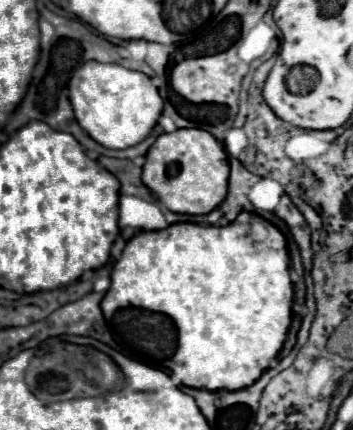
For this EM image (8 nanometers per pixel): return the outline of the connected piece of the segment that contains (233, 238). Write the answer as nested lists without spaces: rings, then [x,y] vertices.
[[[242,212],[232,224],[228,226],[200,226],[200,224],[192,224],[192,222],[180,222],[180,224],[172,224],[164,230],[156,230],[156,232],[140,232],[136,234],[124,248],[122,258],[116,262],[112,276],[110,276],[112,284],[106,292],[106,296],[102,298],[102,312],[104,318],[110,326],[110,332],[114,336],[114,340],[120,346],[120,352],[136,362],[142,362],[146,366],[156,366],[160,370],[166,370],[172,376],[182,378],[180,382],[184,386],[190,388],[204,388],[204,390],[244,390],[248,386],[252,386],[262,372],[268,368],[270,360],[276,358],[276,354],[280,352],[288,328],[290,328],[290,320],[292,320],[292,282],[290,282],[290,268],[288,268],[288,250],[286,250],[286,238],[284,234],[274,228],[270,222],[266,222],[264,218],[252,214],[252,212]]]

